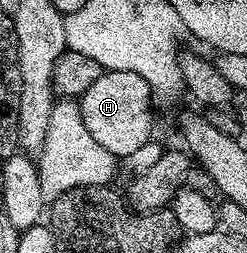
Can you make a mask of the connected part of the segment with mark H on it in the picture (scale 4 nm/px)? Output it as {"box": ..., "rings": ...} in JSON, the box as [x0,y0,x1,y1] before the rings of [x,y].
{"box":[79,71,155,159],"rings":[[[106,71],[80,96],[79,108],[85,129],[117,159],[129,155],[152,140],[155,103],[151,86],[137,73]]]}

